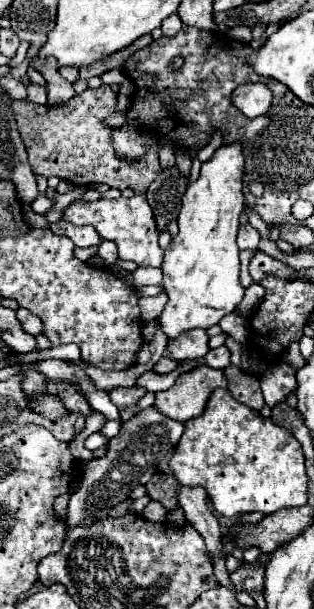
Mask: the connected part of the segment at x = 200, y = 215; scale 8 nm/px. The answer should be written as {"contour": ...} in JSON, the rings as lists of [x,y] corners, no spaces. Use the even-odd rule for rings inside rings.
{"contour":[[[222,146],[206,164],[202,164],[200,178],[184,192],[178,214],[180,230],[164,250],[164,262],[160,266],[164,274],[162,288],[168,294],[168,304],[158,316],[158,322],[168,340],[186,330],[218,324],[220,318],[236,312],[242,302],[244,288],[240,286],[240,250],[236,244],[240,226],[238,218],[244,212],[242,176],[242,146]]]}

